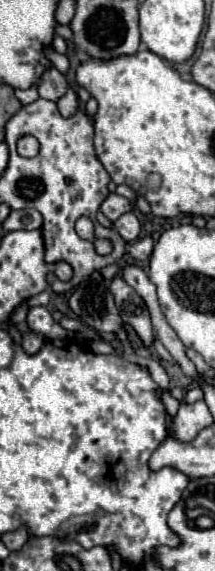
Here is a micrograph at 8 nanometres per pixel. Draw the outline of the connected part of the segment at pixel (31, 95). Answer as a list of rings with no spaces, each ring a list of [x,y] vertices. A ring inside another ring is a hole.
[[[32,86],[30,90],[16,90],[16,98],[20,100],[22,106],[28,106],[38,100],[38,90],[36,90],[36,86]]]

